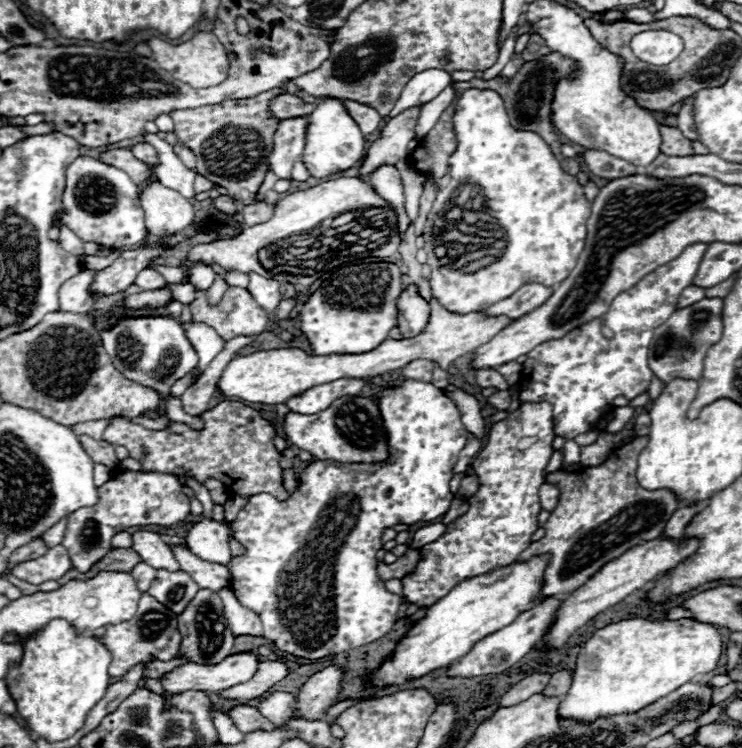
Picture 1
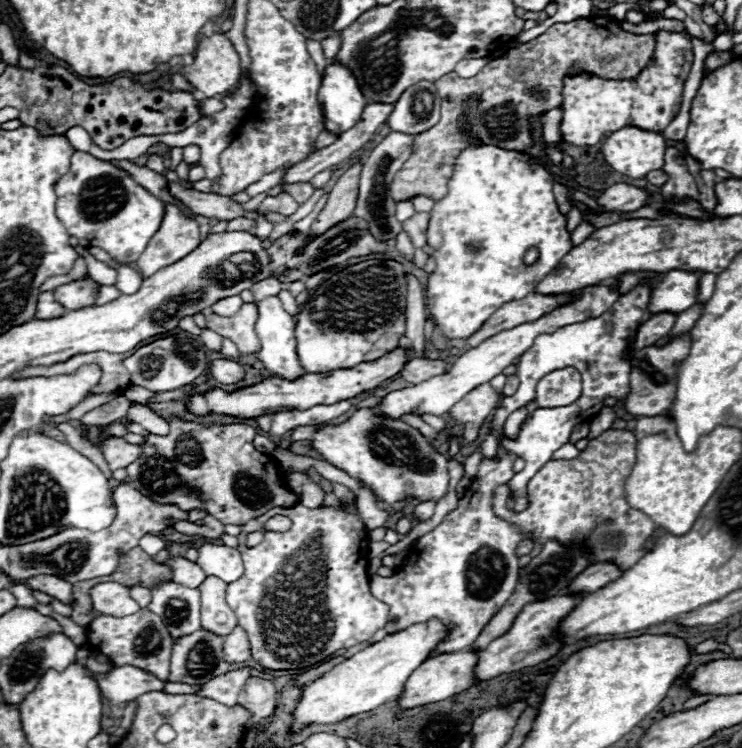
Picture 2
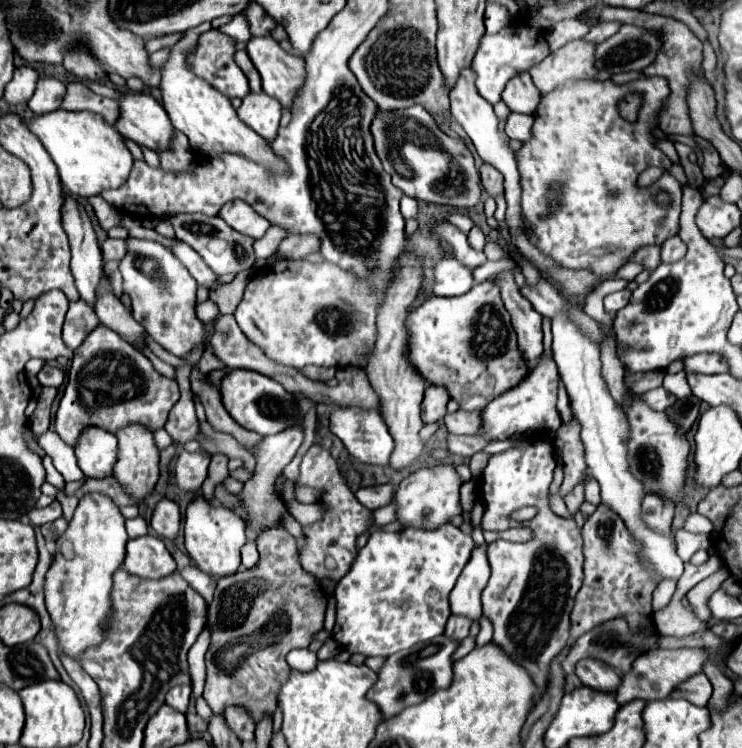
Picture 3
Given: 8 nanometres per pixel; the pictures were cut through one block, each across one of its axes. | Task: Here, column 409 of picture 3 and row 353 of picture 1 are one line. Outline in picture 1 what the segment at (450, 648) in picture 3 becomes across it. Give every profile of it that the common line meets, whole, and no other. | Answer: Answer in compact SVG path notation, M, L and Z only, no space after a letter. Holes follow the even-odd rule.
M702 298L700 302L686 306L684 310L676 310L664 326L658 326L650 344L648 364L652 372L666 384L672 378L698 380L704 368L706 352L722 338L722 298Z

